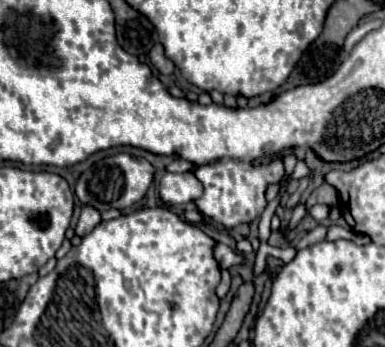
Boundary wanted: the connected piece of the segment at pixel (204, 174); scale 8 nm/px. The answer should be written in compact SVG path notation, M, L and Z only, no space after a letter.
M219 159L197 167L193 173L205 187L203 195L195 201L201 215L231 229L263 213L263 209L267 207L267 199L265 199L267 187L271 183L279 183L283 177L283 159L273 159L263 165L253 165L253 163L235 161L235 159Z

